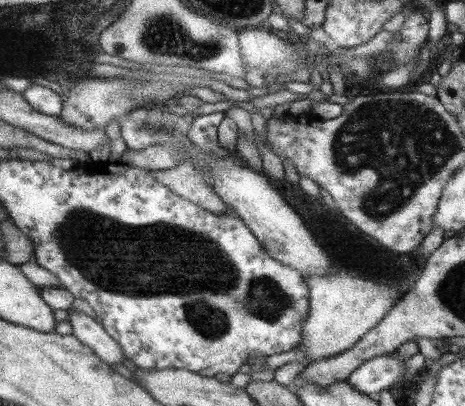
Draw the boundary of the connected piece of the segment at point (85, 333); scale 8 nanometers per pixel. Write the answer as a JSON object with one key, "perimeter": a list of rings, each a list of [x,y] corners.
{"perimeter":[[[69,309],[68,312],[70,313],[68,320],[72,326],[72,334],[85,346],[88,346],[97,358],[110,365],[124,362],[125,355],[119,342],[116,342],[106,332],[99,321],[73,309]]]}

